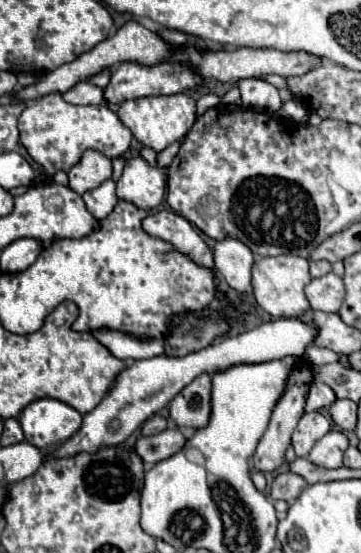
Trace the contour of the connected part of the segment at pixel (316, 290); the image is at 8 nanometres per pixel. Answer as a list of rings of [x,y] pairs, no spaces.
[[[329,272],[321,278],[313,278],[305,286],[305,294],[307,294],[307,300],[313,310],[339,312],[343,298],[345,298],[345,286],[339,276]]]

